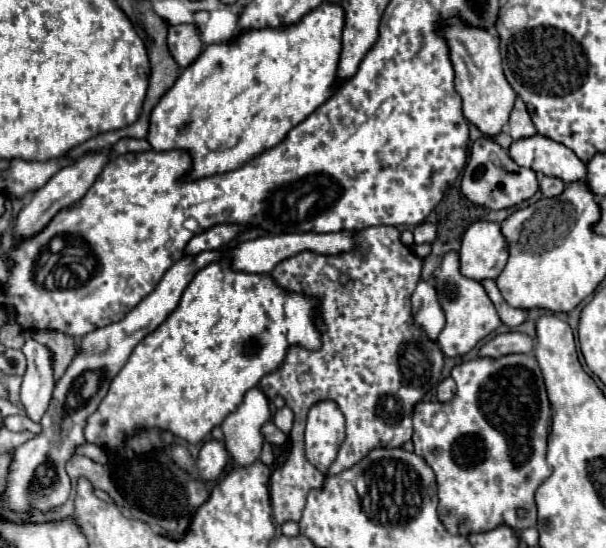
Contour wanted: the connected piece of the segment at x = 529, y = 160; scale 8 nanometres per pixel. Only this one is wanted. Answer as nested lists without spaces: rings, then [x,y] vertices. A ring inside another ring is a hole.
[[[532,135],[528,139],[518,139],[510,145],[510,155],[520,167],[528,167],[536,173],[562,179],[566,185],[584,179],[586,165],[562,143],[556,143],[542,135]]]

